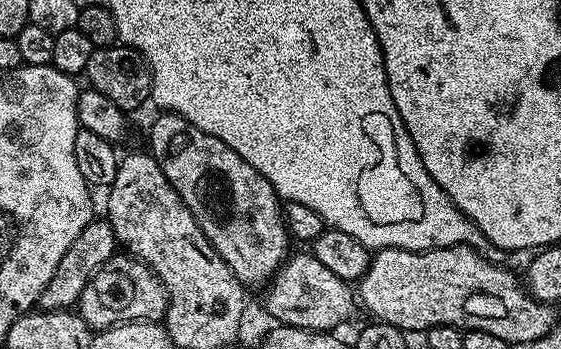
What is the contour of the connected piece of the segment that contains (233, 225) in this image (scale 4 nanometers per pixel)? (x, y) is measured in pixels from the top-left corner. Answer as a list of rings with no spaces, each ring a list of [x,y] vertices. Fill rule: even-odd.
[[[161,111],[159,115],[148,132],[150,155],[162,166],[162,174],[178,190],[190,214],[194,214],[210,246],[214,246],[241,284],[263,285],[270,281],[290,255],[282,201],[274,186],[242,154],[234,154],[214,134],[198,130],[198,126],[173,112]]]

